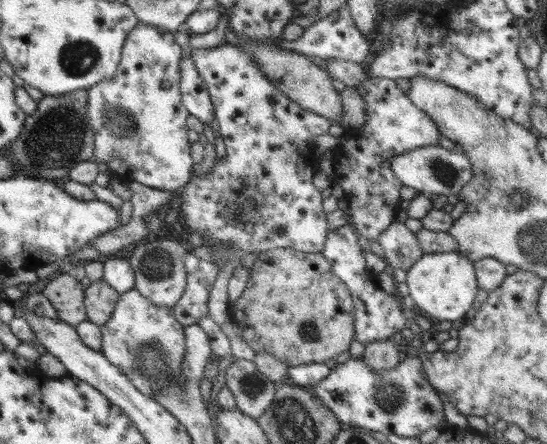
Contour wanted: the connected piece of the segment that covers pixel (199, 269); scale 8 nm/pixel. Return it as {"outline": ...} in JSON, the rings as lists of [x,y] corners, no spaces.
{"outline":[[[189,251],[183,258],[186,271],[184,295],[173,308],[174,317],[183,325],[194,325],[204,316],[208,316],[208,297],[218,276],[216,262],[198,258]]]}

